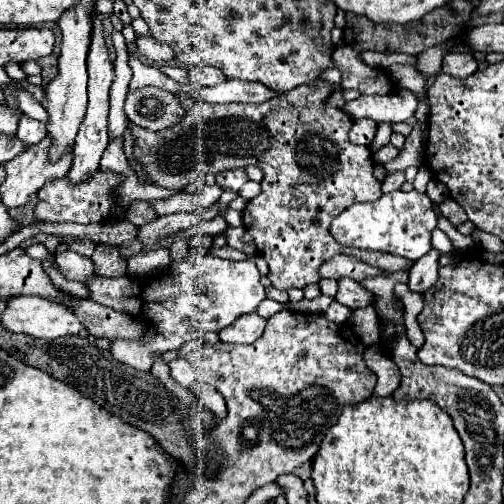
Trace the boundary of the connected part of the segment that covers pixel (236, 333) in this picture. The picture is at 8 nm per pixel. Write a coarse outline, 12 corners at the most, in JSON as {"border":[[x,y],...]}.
{"border":[[255,312],[219,332],[223,342],[251,344],[267,320]]}

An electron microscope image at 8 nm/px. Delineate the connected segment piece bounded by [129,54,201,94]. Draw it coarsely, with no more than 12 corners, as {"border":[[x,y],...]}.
{"border":[[131,54],[133,78],[129,92],[143,86],[161,86],[163,90],[192,92],[200,86],[179,84],[153,66],[141,64]]}

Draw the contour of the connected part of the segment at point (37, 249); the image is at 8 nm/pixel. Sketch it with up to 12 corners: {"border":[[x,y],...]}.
{"border":[[45,244],[25,246],[25,252],[35,260],[51,260]]}

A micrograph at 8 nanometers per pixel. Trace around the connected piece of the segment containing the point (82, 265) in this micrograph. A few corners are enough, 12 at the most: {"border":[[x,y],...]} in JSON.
{"border":[[71,250],[55,254],[67,280],[83,282],[93,276],[91,258]]}

